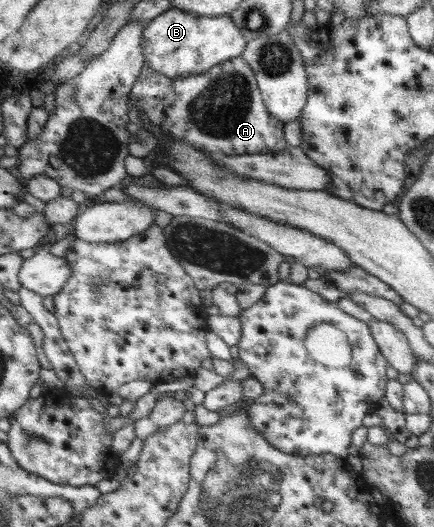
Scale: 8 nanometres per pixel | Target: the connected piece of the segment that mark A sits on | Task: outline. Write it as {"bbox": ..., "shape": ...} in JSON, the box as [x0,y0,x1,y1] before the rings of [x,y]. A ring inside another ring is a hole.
{"bbox":[130,56,289,156],"shape":[[[242,56],[218,64],[203,74],[191,74],[187,78],[167,78],[146,64],[139,80],[135,82],[130,98],[130,122],[143,128],[147,125],[161,126],[165,134],[171,134],[171,138],[175,140],[189,142],[197,150],[237,156],[275,154],[289,148],[285,139],[284,123],[266,109],[258,90],[255,72]]]}

